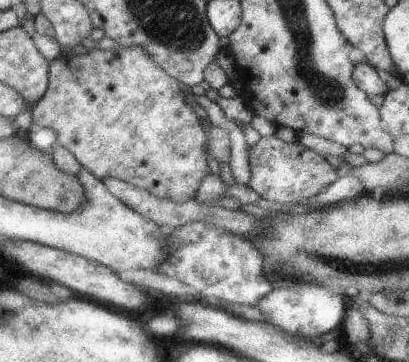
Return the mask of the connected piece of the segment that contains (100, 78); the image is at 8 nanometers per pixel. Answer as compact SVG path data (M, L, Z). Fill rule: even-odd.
M117 44L116 50L90 49L88 54L71 57L62 54L52 60L48 91L31 111L33 125L52 129L57 142L64 144L94 176L120 178L158 198L185 203L195 198L204 178L210 174L207 132L202 128L200 116L186 102L190 92L186 87L164 72L146 48Z

